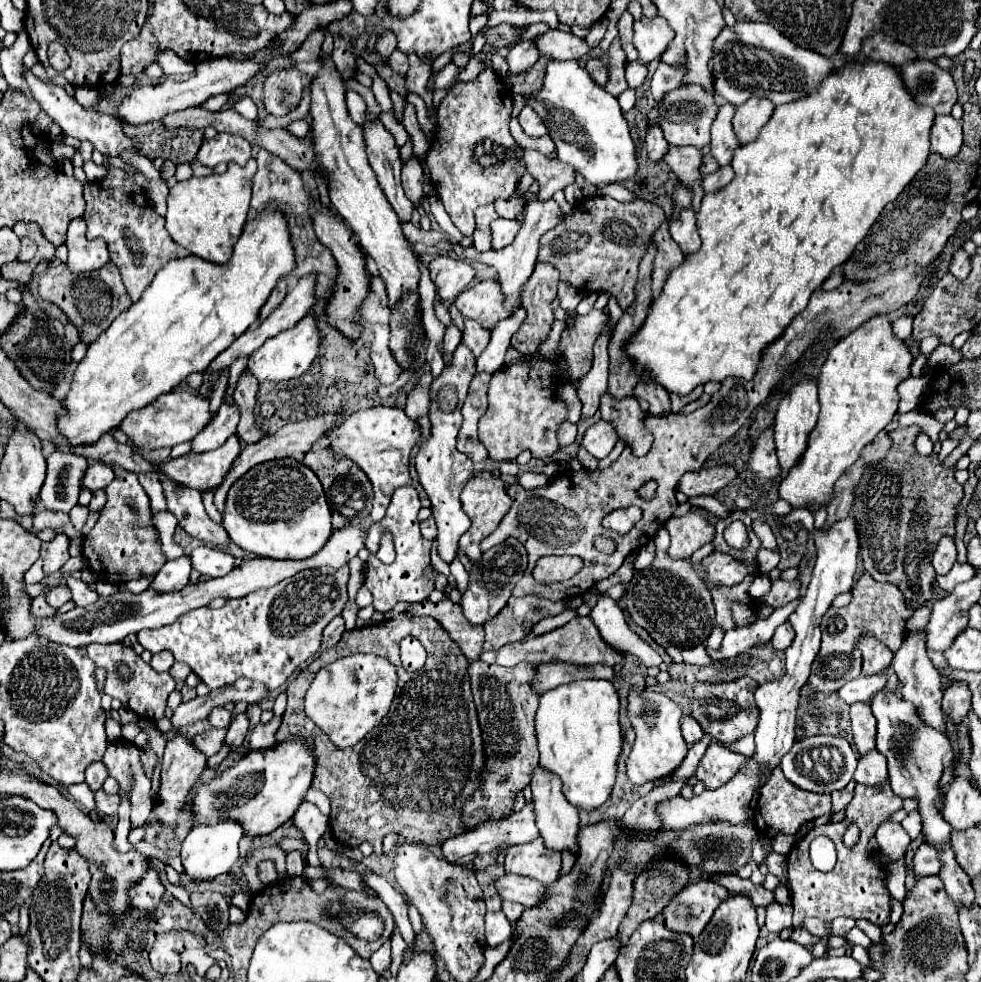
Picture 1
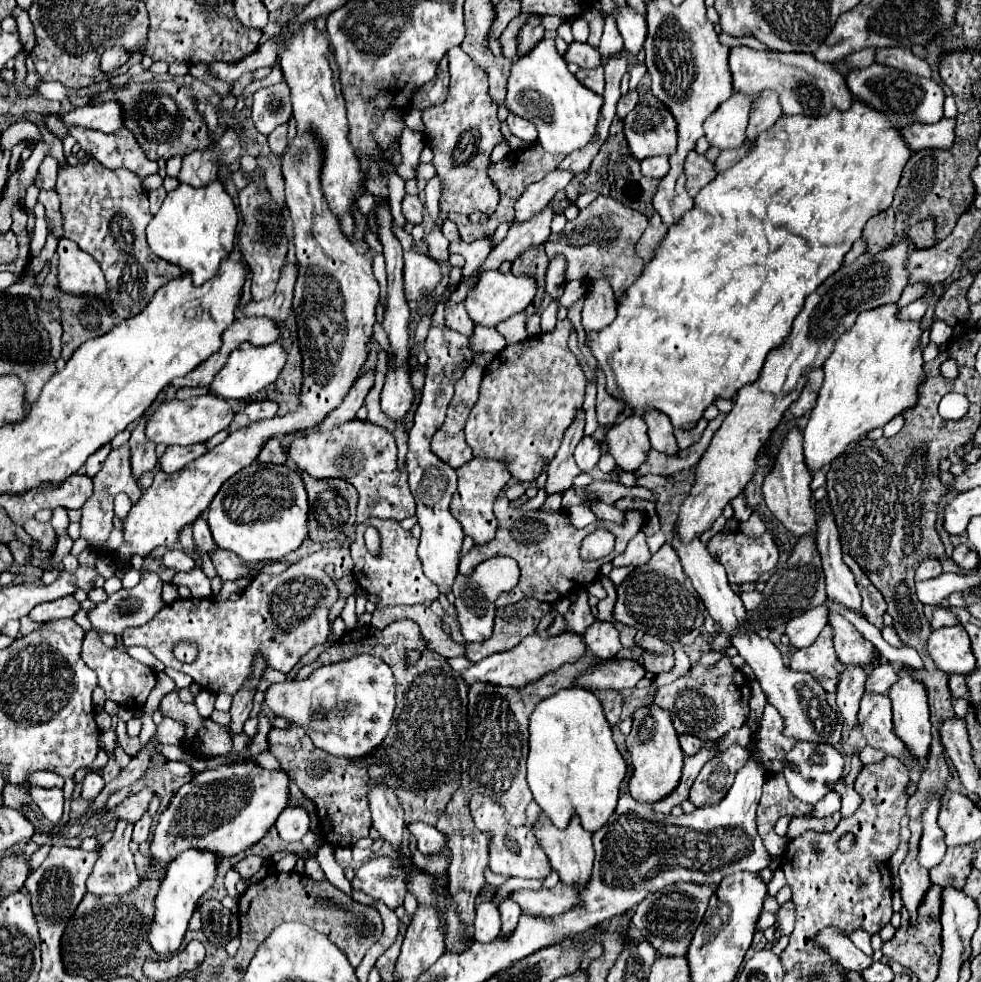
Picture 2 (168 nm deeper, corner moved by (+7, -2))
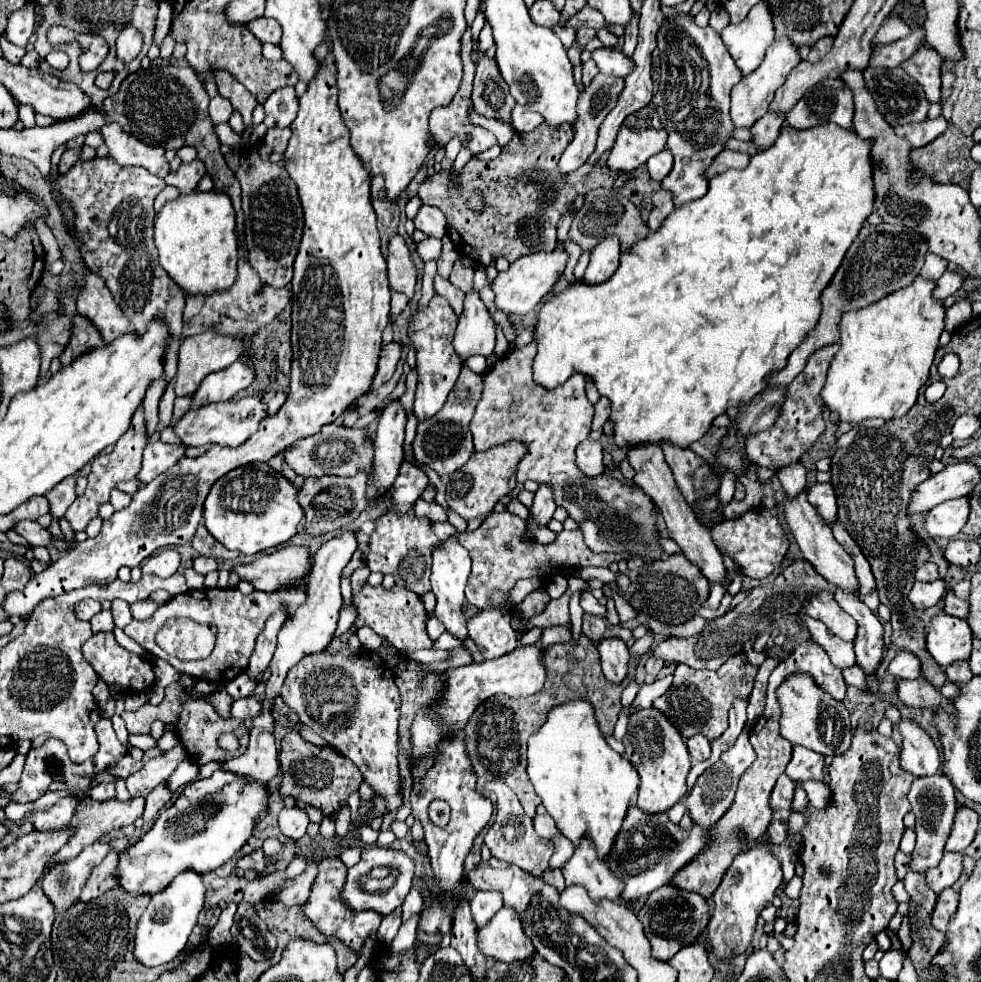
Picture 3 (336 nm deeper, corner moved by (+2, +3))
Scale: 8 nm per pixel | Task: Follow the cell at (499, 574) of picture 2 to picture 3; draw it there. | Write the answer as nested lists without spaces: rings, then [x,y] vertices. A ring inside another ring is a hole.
[[[478,612],[468,620],[468,636],[486,660],[496,660],[518,646],[518,638],[510,628],[506,612]]]

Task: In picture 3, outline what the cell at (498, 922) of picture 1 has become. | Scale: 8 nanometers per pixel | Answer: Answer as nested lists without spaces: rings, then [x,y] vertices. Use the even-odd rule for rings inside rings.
[[[476,892],[470,898],[470,908],[476,926],[484,926],[502,908],[502,896],[496,892]]]

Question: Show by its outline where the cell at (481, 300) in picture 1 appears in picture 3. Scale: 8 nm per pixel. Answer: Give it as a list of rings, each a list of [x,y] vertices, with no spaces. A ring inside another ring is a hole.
[[[552,250],[552,252],[534,252],[520,256],[508,272],[500,272],[498,278],[492,284],[492,290],[496,294],[496,306],[504,312],[514,312],[514,314],[526,314],[536,308],[536,304],[554,288],[558,278],[562,276],[564,268],[568,262],[568,252],[562,250]]]

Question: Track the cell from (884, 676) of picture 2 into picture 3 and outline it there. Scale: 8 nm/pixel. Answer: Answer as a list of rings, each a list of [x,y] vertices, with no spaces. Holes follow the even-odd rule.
[[[898,652],[896,658],[890,662],[888,670],[894,678],[902,678],[902,680],[914,680],[922,674],[920,660],[912,652]]]

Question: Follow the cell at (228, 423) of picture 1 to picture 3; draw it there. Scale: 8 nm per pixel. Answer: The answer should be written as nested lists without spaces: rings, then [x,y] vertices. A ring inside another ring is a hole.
[[[152,438],[148,442],[148,446],[144,448],[144,456],[142,456],[142,466],[140,472],[136,474],[136,480],[142,484],[152,482],[158,474],[166,472],[170,466],[174,466],[180,458],[184,458],[186,446],[172,446],[172,444],[164,444],[158,438]]]

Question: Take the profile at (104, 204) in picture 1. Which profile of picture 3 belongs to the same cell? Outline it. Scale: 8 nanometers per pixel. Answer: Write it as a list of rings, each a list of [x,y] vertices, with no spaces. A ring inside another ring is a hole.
[[[94,158],[78,160],[66,178],[58,178],[58,184],[64,200],[76,214],[74,226],[82,242],[80,252],[88,270],[106,282],[116,304],[134,322],[136,334],[142,336],[148,330],[148,322],[156,318],[164,318],[170,326],[164,354],[164,372],[158,380],[150,382],[142,400],[148,436],[156,436],[158,402],[168,380],[172,380],[176,374],[178,346],[184,326],[184,294],[178,290],[178,286],[174,286],[174,282],[170,282],[170,278],[166,278],[166,272],[158,262],[156,246],[152,242],[152,226],[156,216],[152,204],[154,198],[166,188],[166,182],[150,174],[146,168],[120,166],[114,158]]]

